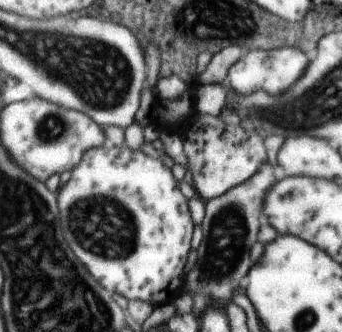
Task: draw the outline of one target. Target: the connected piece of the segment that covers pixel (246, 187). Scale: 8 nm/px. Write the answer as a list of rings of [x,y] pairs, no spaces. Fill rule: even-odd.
[[[265,163],[261,169],[259,169],[259,173],[257,175],[253,175],[251,179],[247,181],[241,182],[241,185],[238,185],[237,187],[233,187],[233,189],[229,189],[227,193],[224,193],[223,195],[220,195],[219,197],[210,199],[208,202],[205,202],[205,217],[201,223],[202,231],[205,231],[205,235],[203,235],[203,241],[201,241],[201,247],[199,247],[199,257],[197,257],[197,263],[195,263],[195,267],[189,271],[189,275],[187,275],[187,283],[186,283],[186,289],[187,293],[193,297],[193,312],[196,316],[201,315],[203,311],[207,311],[209,307],[217,307],[217,309],[223,309],[225,310],[225,307],[228,307],[229,301],[231,302],[231,299],[233,299],[233,295],[235,295],[235,291],[239,291],[241,289],[241,281],[245,279],[245,275],[249,273],[251,270],[251,265],[253,265],[253,259],[251,259],[251,249],[253,249],[253,245],[257,243],[257,237],[259,237],[259,227],[261,227],[261,215],[263,215],[263,207],[265,207],[265,195],[267,195],[267,191],[277,183],[282,178],[282,170],[281,167],[274,168],[268,163]]]

